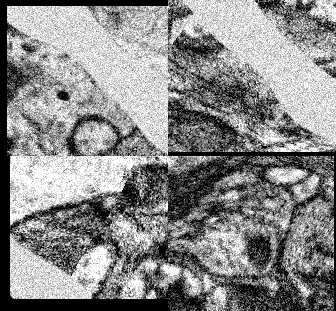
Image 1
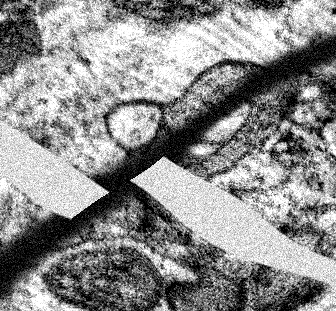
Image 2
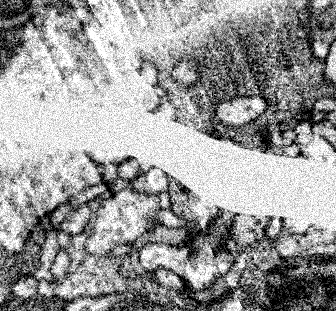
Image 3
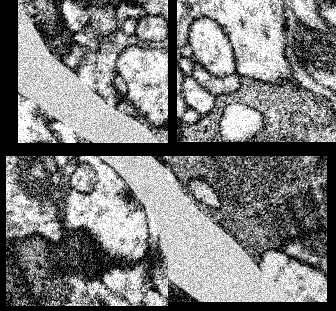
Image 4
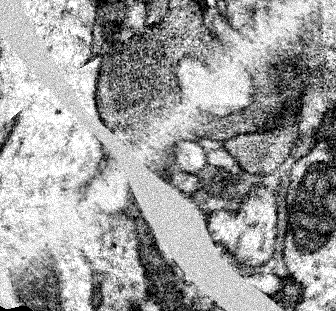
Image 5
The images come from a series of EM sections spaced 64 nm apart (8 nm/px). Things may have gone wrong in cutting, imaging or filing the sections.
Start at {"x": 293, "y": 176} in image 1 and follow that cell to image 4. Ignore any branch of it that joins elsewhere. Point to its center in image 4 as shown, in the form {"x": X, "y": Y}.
{"x": 198, "y": 98}

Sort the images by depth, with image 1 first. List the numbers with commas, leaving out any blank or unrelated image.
1, 5, 2, 3, 4

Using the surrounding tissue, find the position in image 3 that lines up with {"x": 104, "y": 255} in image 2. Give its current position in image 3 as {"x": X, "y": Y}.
{"x": 136, "y": 301}

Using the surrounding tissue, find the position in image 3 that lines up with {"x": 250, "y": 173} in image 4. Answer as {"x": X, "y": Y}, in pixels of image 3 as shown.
{"x": 244, "y": 58}

